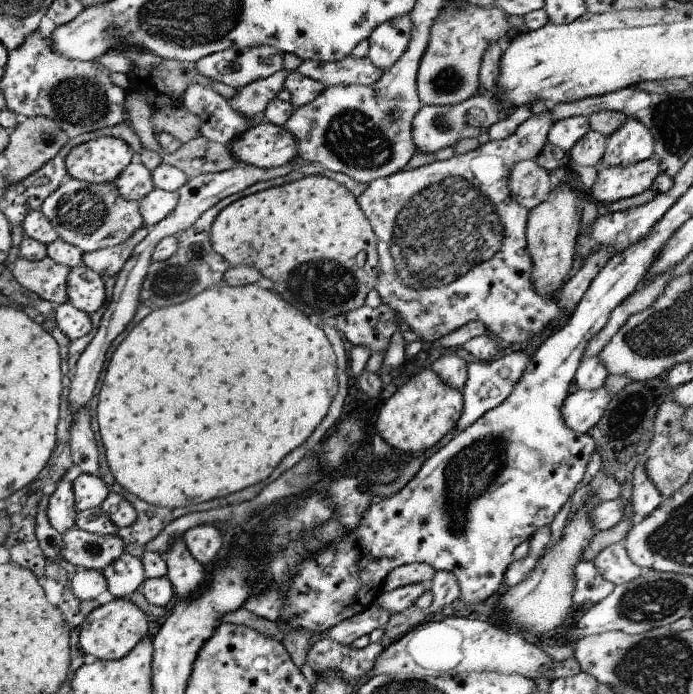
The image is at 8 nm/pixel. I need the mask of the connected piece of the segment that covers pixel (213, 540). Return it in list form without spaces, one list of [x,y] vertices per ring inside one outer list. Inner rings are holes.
[[[211,524],[189,527],[182,534],[182,539],[189,554],[202,565],[209,564],[223,544],[219,530]]]

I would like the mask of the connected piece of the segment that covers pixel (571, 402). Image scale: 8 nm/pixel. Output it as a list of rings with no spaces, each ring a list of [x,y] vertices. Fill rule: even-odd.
[[[604,386],[594,391],[576,389],[573,393],[567,393],[562,402],[560,413],[565,426],[579,434],[586,432],[603,416],[603,411],[613,393],[606,391]]]

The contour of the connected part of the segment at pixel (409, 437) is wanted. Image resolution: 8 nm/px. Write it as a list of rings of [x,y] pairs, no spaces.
[[[427,368],[411,377],[384,400],[377,412],[375,430],[393,450],[416,456],[424,450],[433,448],[456,426],[461,409],[461,393],[448,387],[430,368]]]

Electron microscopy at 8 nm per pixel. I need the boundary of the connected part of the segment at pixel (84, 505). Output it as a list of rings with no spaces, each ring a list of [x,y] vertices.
[[[81,473],[72,480],[72,493],[75,510],[84,511],[99,507],[107,496],[108,488],[97,475]]]

